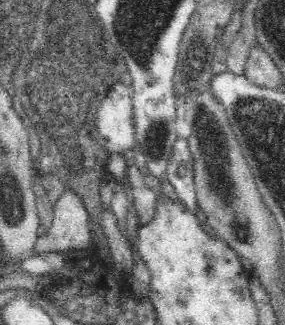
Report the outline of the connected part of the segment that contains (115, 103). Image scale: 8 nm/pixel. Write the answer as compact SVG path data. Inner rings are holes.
M126 74L124 80L114 83L107 91L104 99L100 102L100 107L96 111L97 143L101 149L108 153L125 153L130 149L136 149L136 131L133 118L132 105L132 80Z

